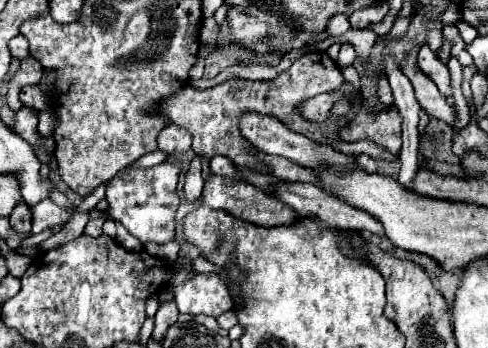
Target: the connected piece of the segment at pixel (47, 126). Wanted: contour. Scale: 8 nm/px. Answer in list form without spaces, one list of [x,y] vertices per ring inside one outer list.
[[[41,112],[41,114],[39,114],[39,132],[41,132],[43,136],[51,136],[51,134],[53,134],[53,128],[55,128],[55,118],[53,118],[53,114]]]

